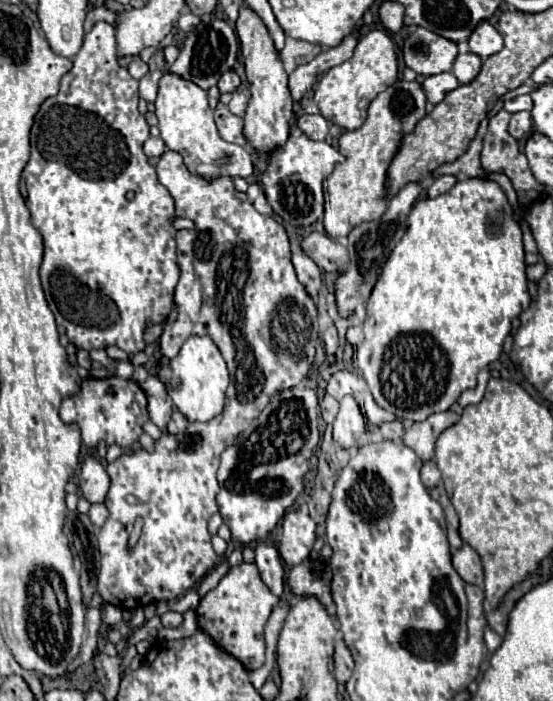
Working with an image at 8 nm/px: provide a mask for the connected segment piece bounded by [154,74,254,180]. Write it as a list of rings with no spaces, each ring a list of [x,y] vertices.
[[[166,74],[160,80],[160,90],[158,90],[158,98],[154,106],[156,106],[156,116],[158,116],[160,138],[170,150],[182,154],[186,168],[194,176],[200,176],[204,180],[214,180],[220,176],[248,178],[252,174],[254,166],[252,166],[252,158],[246,152],[246,148],[224,142],[218,136],[214,114],[208,106],[206,92],[200,86],[196,86],[194,82],[176,78],[176,74]]]

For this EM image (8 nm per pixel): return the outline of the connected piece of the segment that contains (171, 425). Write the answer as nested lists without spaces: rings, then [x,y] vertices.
[[[174,410],[174,412],[172,412],[172,420],[168,422],[168,432],[170,432],[170,434],[184,432],[184,430],[186,430],[186,426],[188,426],[188,420],[186,420],[186,416],[184,416],[182,412]]]

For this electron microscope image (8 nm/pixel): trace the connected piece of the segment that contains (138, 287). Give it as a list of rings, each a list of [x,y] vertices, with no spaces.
[[[96,22],[92,32],[84,36],[84,44],[80,52],[74,56],[72,70],[64,76],[60,82],[60,92],[52,98],[46,98],[34,116],[32,132],[30,132],[30,146],[32,154],[30,160],[22,172],[22,196],[32,212],[32,224],[44,238],[44,260],[40,266],[40,280],[46,294],[46,302],[56,316],[56,326],[60,334],[66,334],[70,342],[76,348],[82,350],[94,350],[94,348],[106,348],[106,346],[118,346],[120,350],[128,354],[136,354],[146,348],[144,342],[144,330],[148,326],[160,324],[166,320],[172,300],[174,300],[174,288],[180,276],[178,260],[176,260],[176,228],[172,226],[174,220],[174,200],[170,192],[158,182],[156,170],[152,164],[148,164],[148,156],[144,154],[142,146],[150,136],[150,126],[146,124],[144,116],[138,112],[138,80],[134,80],[126,68],[118,64],[116,56],[116,30],[108,22]]]

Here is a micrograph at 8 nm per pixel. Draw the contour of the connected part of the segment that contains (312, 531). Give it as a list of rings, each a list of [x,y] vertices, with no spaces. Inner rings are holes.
[[[290,510],[284,516],[282,524],[282,540],[278,552],[288,566],[300,564],[308,558],[316,540],[316,522],[298,510]]]

